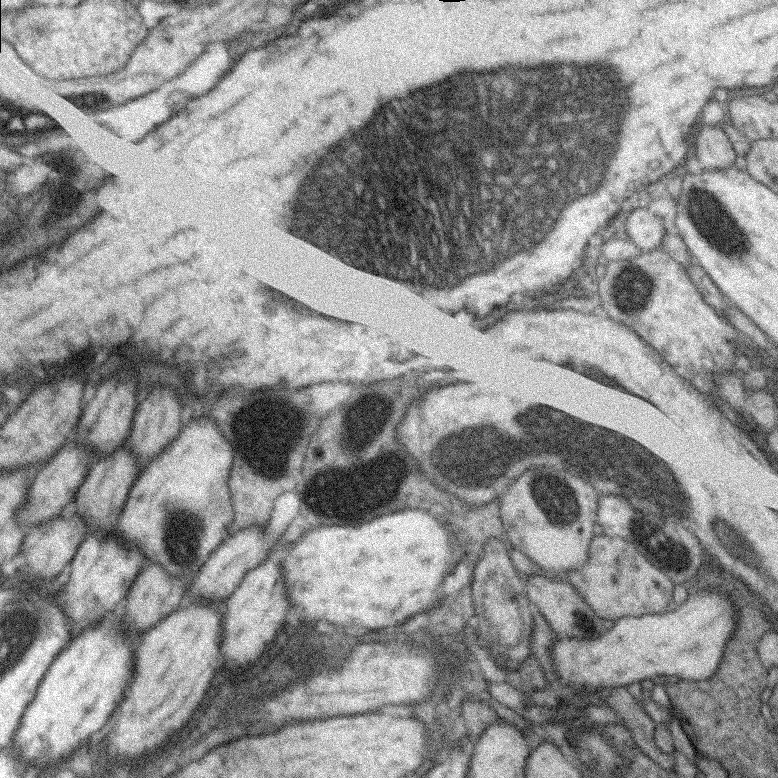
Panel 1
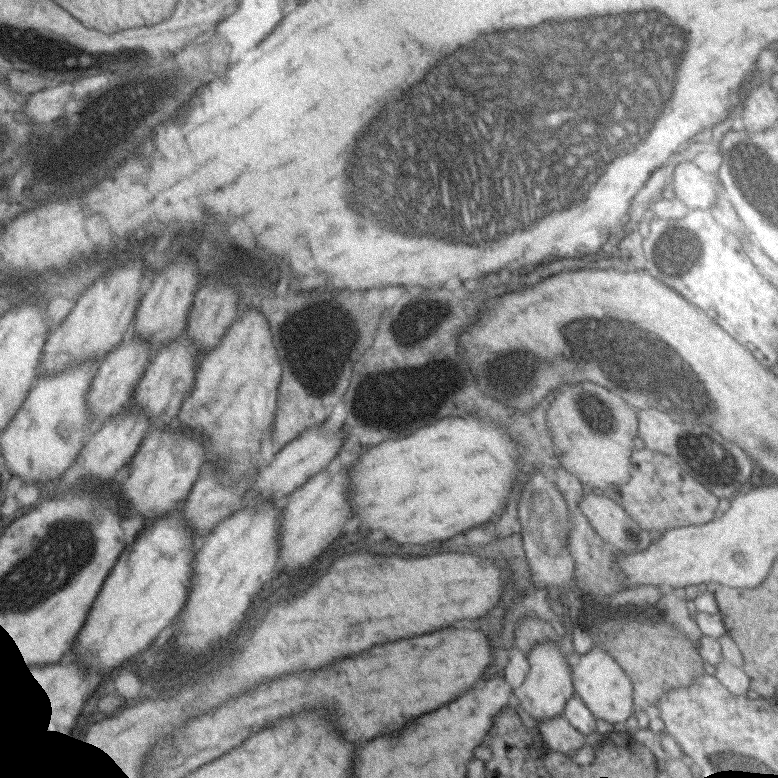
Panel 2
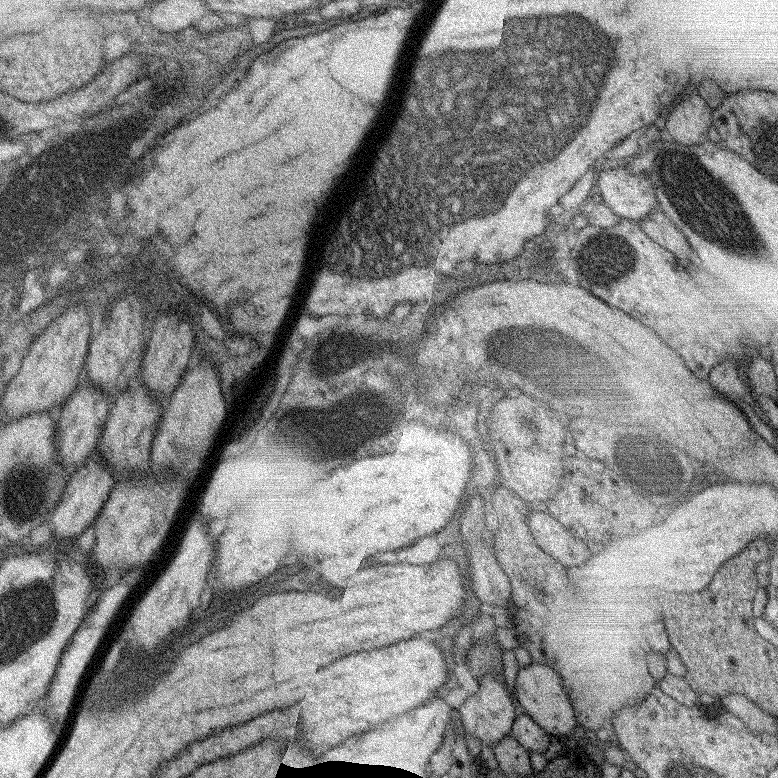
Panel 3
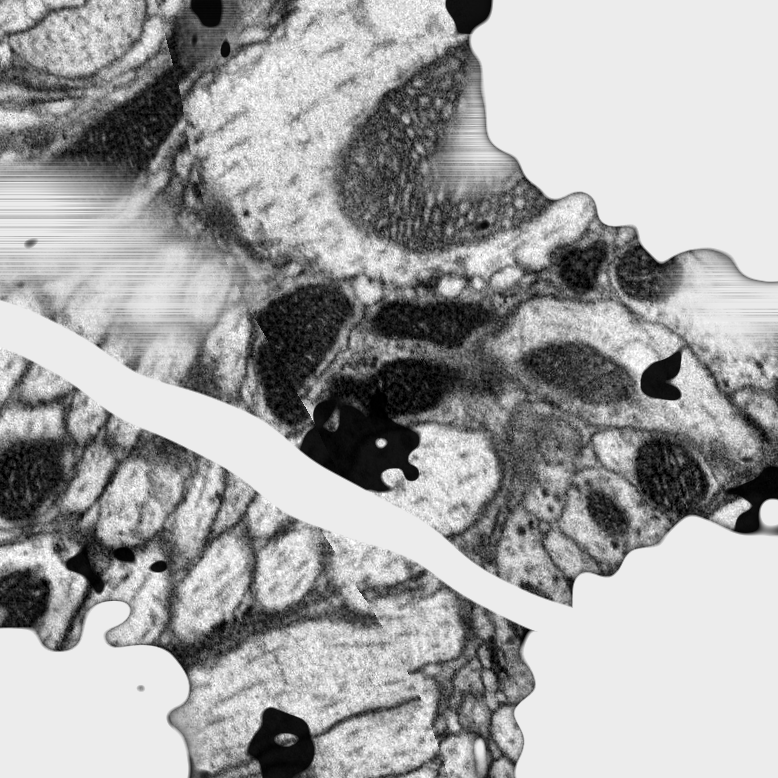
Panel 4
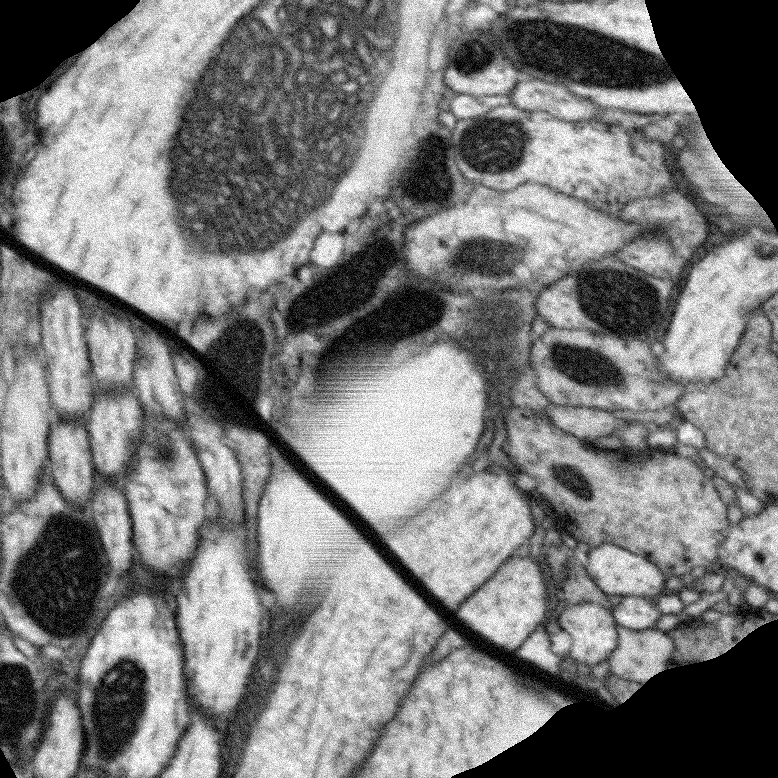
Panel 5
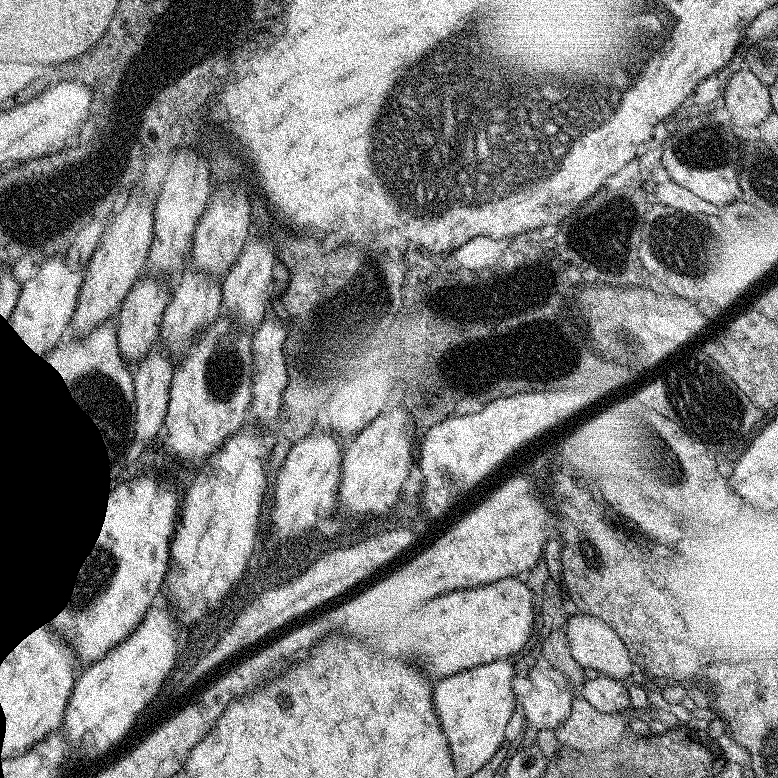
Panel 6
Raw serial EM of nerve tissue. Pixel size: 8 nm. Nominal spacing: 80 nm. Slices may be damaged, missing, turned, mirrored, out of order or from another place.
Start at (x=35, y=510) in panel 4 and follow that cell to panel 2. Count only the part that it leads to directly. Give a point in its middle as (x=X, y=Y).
(x=42, y=443)

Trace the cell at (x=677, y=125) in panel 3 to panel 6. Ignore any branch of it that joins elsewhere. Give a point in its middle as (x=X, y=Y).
(x=747, y=100)

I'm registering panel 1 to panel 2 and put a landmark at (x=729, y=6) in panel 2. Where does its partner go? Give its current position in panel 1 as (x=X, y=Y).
(x=683, y=57)

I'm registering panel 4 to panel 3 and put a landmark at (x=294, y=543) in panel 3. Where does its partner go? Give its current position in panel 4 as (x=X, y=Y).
(x=314, y=580)

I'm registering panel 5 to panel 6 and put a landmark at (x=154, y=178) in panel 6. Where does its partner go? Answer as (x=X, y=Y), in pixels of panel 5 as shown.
(x=23, y=303)

